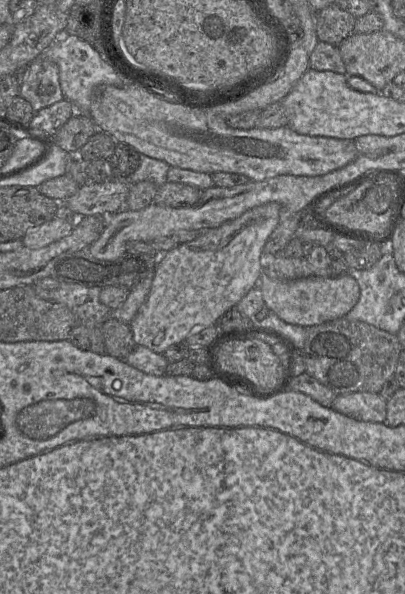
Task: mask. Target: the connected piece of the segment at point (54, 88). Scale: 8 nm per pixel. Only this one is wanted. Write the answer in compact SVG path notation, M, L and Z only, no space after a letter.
M44 53L27 66L19 96L30 103L35 113L64 98L58 66Z

